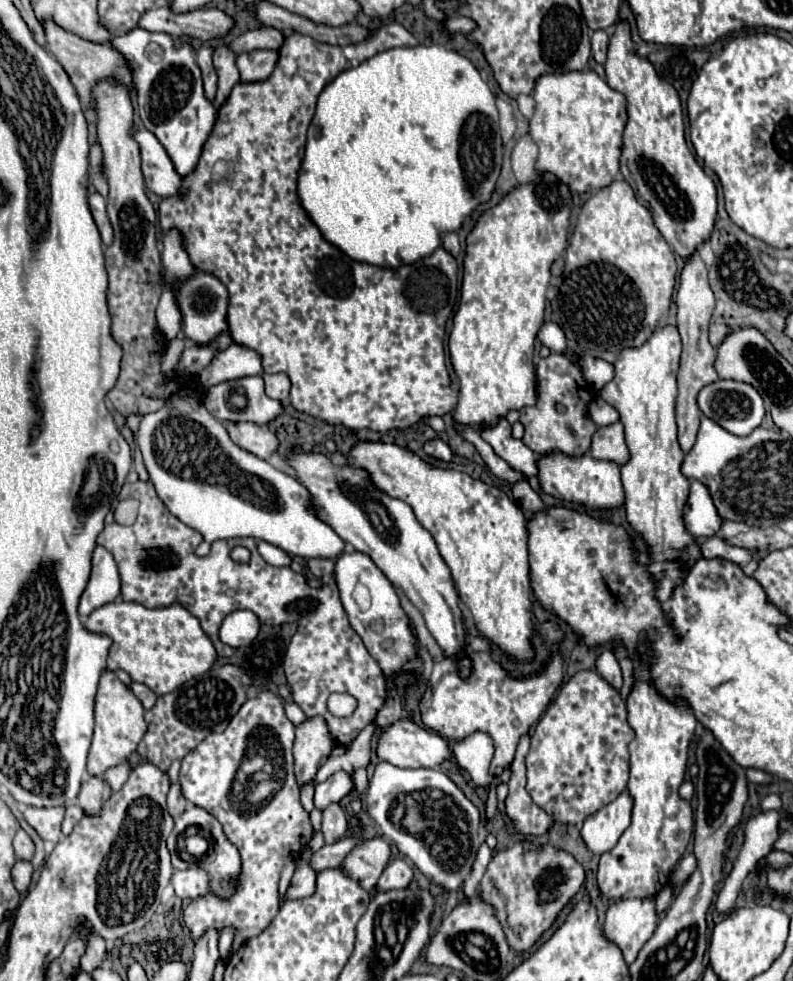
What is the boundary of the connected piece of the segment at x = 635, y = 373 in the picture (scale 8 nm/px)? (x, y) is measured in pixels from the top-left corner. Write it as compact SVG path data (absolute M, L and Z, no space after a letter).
M663 325L653 331L653 335L641 345L641 347L627 347L617 353L615 377L599 391L599 395L617 409L621 423L625 425L625 441L629 449L629 461L621 465L621 481L625 489L625 509L627 519L631 527L643 535L643 539L649 545L649 551L653 555L653 561L649 563L649 571L657 581L657 599L665 603L671 597L671 591L679 585L679 579L683 579L683 573L679 567L691 563L691 559L697 559L701 555L695 537L687 535L687 529L683 527L683 503L687 503L687 477L679 471L681 461L685 453L681 451L677 443L677 425L675 425L675 399L677 399L677 369L679 369L679 357L681 357L681 337L675 325Z

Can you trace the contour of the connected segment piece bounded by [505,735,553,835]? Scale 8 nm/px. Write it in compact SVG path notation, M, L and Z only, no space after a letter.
M525 735L517 747L515 759L511 763L509 795L507 795L507 815L515 823L515 829L525 835L541 835L553 825L553 815L539 809L525 791L525 749L529 749L529 735Z

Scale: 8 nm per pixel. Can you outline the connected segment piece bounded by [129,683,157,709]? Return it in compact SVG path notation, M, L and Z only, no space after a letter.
M131 683L129 685L129 689L133 691L133 695L141 701L141 705L145 707L145 709L151 709L153 705L155 705L155 699L157 699L157 695L147 687L147 685L141 685L141 683Z

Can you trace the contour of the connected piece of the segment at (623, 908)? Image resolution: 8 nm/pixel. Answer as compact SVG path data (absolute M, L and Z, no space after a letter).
M623 899L607 909L603 935L621 949L627 963L633 963L657 921L655 899Z

